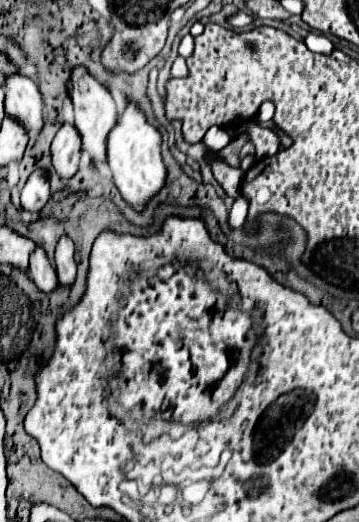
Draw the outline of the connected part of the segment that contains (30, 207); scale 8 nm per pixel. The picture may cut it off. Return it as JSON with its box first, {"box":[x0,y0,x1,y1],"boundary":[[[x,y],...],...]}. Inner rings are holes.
{"box":[21,171,49,213],"boundary":[[[43,171],[31,173],[23,191],[21,191],[21,207],[27,213],[39,213],[49,201],[49,181]]]}

